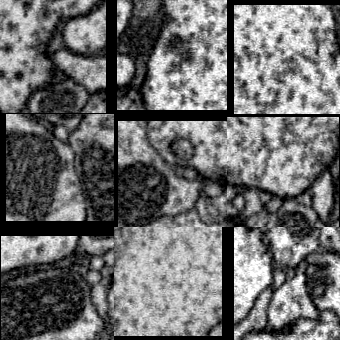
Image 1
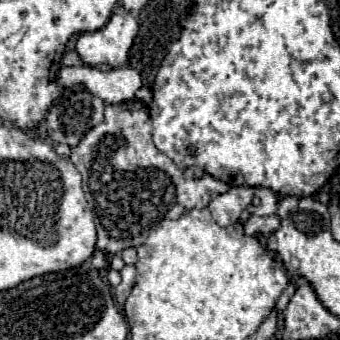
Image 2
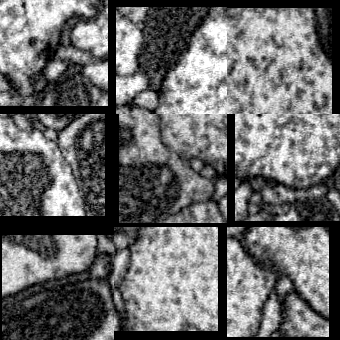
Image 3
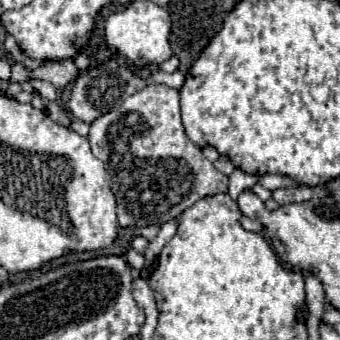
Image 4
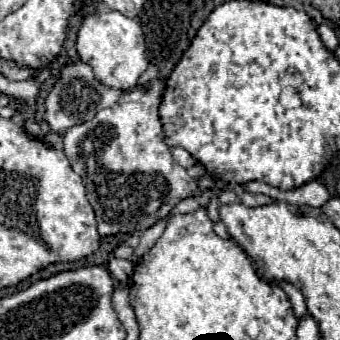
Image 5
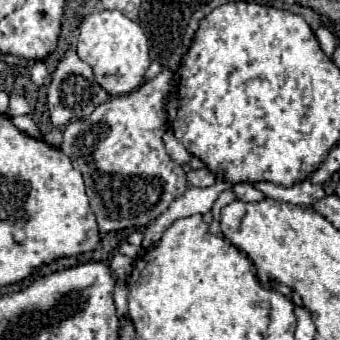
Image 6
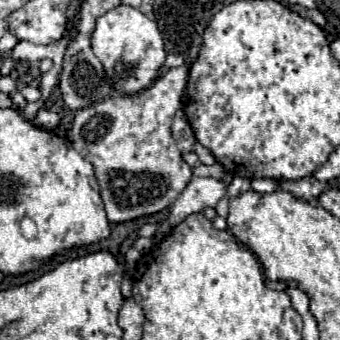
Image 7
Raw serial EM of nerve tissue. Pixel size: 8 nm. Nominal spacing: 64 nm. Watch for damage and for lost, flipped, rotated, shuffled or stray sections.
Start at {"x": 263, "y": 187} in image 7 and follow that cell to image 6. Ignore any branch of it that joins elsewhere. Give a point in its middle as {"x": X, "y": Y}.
{"x": 245, "y": 193}

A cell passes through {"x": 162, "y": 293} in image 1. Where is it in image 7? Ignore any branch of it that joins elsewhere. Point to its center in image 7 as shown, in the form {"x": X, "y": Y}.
{"x": 209, "y": 316}

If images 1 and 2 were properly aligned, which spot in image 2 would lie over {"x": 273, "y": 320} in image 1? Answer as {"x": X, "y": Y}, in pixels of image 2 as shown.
{"x": 289, "y": 323}

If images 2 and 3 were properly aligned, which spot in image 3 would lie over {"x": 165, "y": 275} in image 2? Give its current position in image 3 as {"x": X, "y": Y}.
{"x": 156, "y": 266}

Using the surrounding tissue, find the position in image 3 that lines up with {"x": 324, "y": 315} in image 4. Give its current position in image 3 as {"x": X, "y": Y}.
{"x": 294, "y": 318}

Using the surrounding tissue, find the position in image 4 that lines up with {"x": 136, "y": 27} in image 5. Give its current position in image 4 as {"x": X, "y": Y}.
{"x": 164, "y": 15}

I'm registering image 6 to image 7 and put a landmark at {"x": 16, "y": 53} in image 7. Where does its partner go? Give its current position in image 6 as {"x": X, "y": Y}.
{"x": 4, "y": 61}

